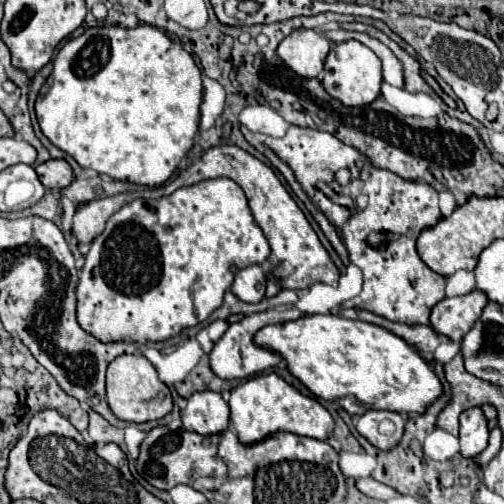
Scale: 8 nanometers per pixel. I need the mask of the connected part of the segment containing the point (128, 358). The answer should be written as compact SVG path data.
M136 352L136 354L124 354L110 362L108 374L106 374L106 394L108 404L112 412L126 422L150 422L160 420L172 410L172 394L170 388L156 376L156 368L152 368L152 362Z

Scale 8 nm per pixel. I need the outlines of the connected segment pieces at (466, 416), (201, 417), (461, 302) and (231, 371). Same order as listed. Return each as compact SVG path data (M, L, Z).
M468 408L460 414L460 454L478 456L488 446L488 420L482 408Z
M194 392L182 410L184 428L198 434L222 434L230 424L230 410L218 392Z
M472 290L464 296L444 298L432 308L432 328L454 342L460 342L472 324L480 318L488 298L480 290Z
M292 308L292 310L286 310L286 312L276 312L276 310L264 310L264 312L258 312L258 314L250 314L250 316L244 316L240 322L234 322L228 326L228 330L224 332L224 336L214 344L212 352L208 354L210 358L210 368L212 372L218 376L218 378L224 378L224 380L240 380L240 378L250 378L258 372L264 372L272 366L276 366L282 358L270 350L264 350L260 346L256 346L252 342L252 336L266 324L278 324L278 322L288 322L288 320L296 320L304 316L300 310Z

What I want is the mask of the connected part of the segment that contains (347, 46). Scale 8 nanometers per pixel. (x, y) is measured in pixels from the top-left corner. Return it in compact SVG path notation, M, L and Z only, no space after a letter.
M346 40L330 48L324 60L324 78L322 78L322 86L330 96L338 98L344 106L364 106L380 96L380 84L382 84L382 64L368 46L364 46L358 40Z

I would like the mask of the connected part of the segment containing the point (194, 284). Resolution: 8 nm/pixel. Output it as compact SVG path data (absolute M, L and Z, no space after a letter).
M212 178L178 188L164 198L132 200L110 216L104 232L94 238L86 264L80 274L78 322L102 342L156 342L176 336L182 328L206 320L220 304L224 292L232 286L230 266L244 268L262 264L270 256L268 240L256 224L242 188L230 178Z

